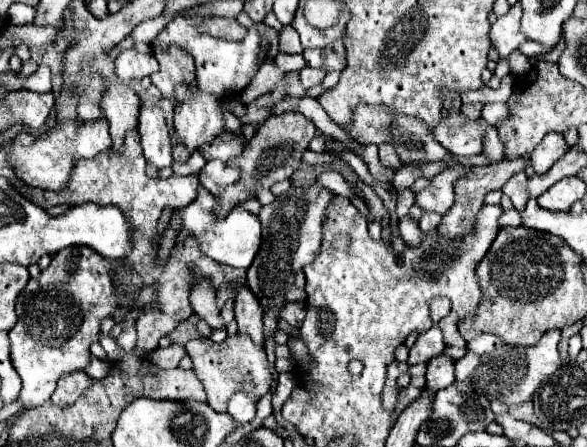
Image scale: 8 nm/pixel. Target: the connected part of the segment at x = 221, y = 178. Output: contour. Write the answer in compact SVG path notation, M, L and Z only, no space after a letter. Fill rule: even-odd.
M212 159L206 163L206 167L198 175L200 175L200 185L206 187L212 195L216 195L224 187L228 187L240 179L240 169L230 167L218 159Z

